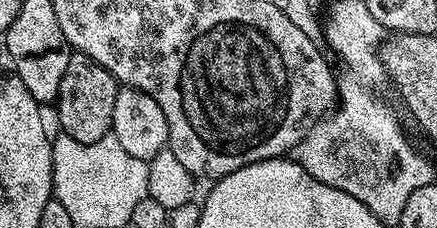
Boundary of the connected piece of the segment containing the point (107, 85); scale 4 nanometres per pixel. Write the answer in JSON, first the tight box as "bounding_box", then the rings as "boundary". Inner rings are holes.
{"bounding_box":[57,53,119,144],"boundary":[[[70,53],[67,72],[63,72],[63,84],[59,84],[57,101],[57,118],[61,121],[60,129],[67,136],[85,144],[106,137],[112,131],[115,116],[115,96],[119,83],[95,60],[85,54]]]}

